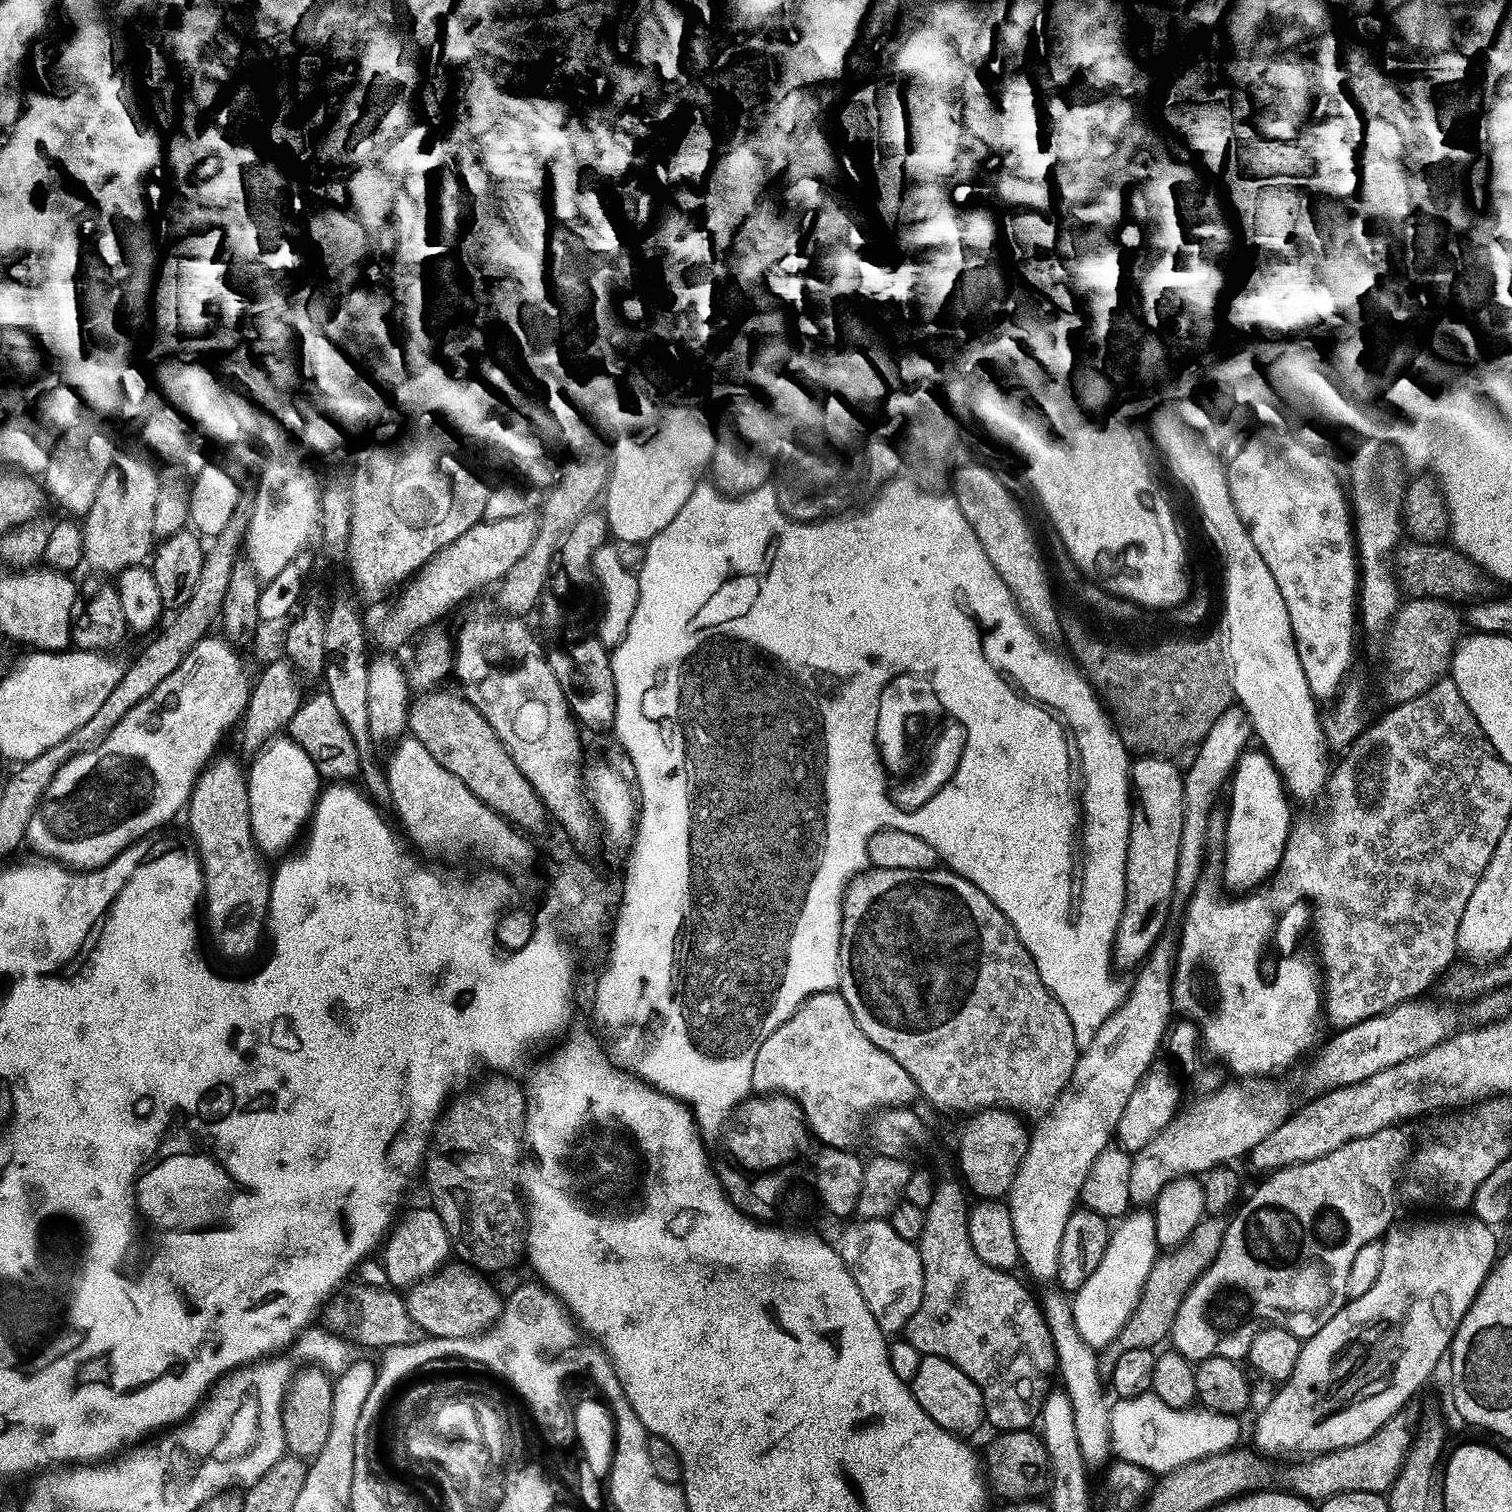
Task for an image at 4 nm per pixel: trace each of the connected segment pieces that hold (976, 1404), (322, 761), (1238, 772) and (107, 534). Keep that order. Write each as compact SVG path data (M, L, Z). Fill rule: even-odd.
M921 1355L917 1373L911 1378L910 1387L918 1406L942 1426L944 1432L951 1432L953 1436L968 1438L971 1432L985 1423L984 1402L982 1390L970 1377L944 1357Z
M319 690L303 699L300 709L294 714L286 727L287 735L314 762L317 772L325 781L340 780L336 782L348 782L357 775L359 770L358 751L355 749L354 739L350 736L346 722L342 720L342 715L338 714L338 709L334 706L334 701L325 690Z
M1263 750L1241 753L1230 777L1232 805L1228 808L1228 825L1224 828L1224 884L1232 894L1248 894L1268 875L1280 867L1280 859L1292 830L1294 815L1288 809L1289 793Z
M138 453L119 455L112 468L102 480L101 489L94 498L94 505L90 508L82 522L83 548L85 565L104 574L119 575L134 565L144 564L154 548L153 534L154 509L157 505L158 494L162 478L158 476L155 466L149 458Z

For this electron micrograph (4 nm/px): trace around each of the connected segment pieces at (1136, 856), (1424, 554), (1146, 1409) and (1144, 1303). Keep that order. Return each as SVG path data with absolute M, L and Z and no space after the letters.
M1156 756L1133 759L1130 784L1138 811L1132 817L1128 839L1122 918L1112 943L1112 958L1117 969L1135 969L1152 951L1156 941L1165 935L1168 911L1174 905L1174 878L1178 870L1183 822L1184 777L1177 765L1169 760L1159 760Z
M1408 542L1408 545L1406 544L1395 555L1394 571L1401 589L1411 599L1472 602L1477 598L1487 597L1484 595L1491 590L1493 584L1488 573L1478 567L1468 556L1463 556L1455 546L1449 546L1444 542L1439 544Z
M1153 1394L1120 1398L1112 1408L1110 1418L1111 1451L1119 1459L1142 1466L1153 1474L1173 1472L1198 1458L1237 1447L1241 1443L1240 1422L1237 1417L1212 1412L1203 1406L1168 1406Z
M1193 1238L1175 1250L1168 1250L1157 1255L1144 1283L1144 1289L1140 1293L1140 1301L1136 1304L1136 1309L1123 1330L1125 1337L1130 1336L1129 1347L1153 1349L1157 1347L1156 1344L1169 1337L1178 1306L1191 1290L1192 1284L1212 1265L1219 1249L1219 1243L1203 1244L1199 1238Z

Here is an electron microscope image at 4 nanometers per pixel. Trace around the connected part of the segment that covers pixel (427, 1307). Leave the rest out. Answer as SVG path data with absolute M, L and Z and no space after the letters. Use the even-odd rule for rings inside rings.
M445 1263L435 1274L413 1284L403 1297L410 1318L429 1337L479 1335L490 1328L503 1313L502 1298L494 1289L487 1288L467 1263L452 1263Z

